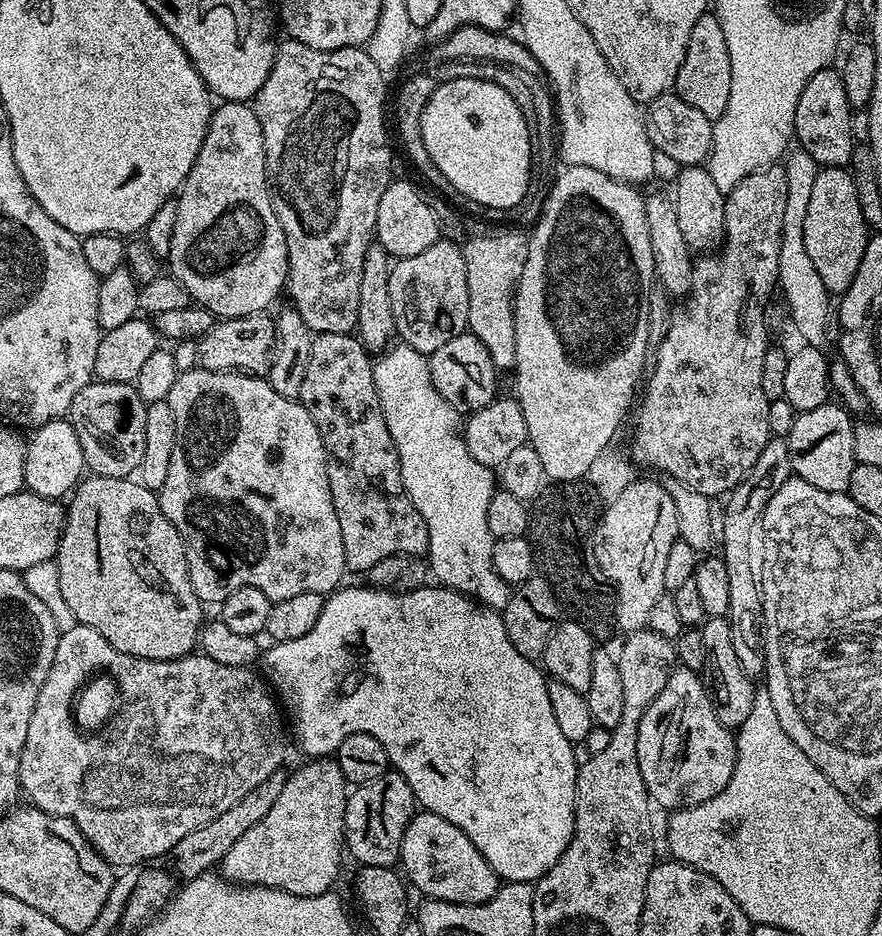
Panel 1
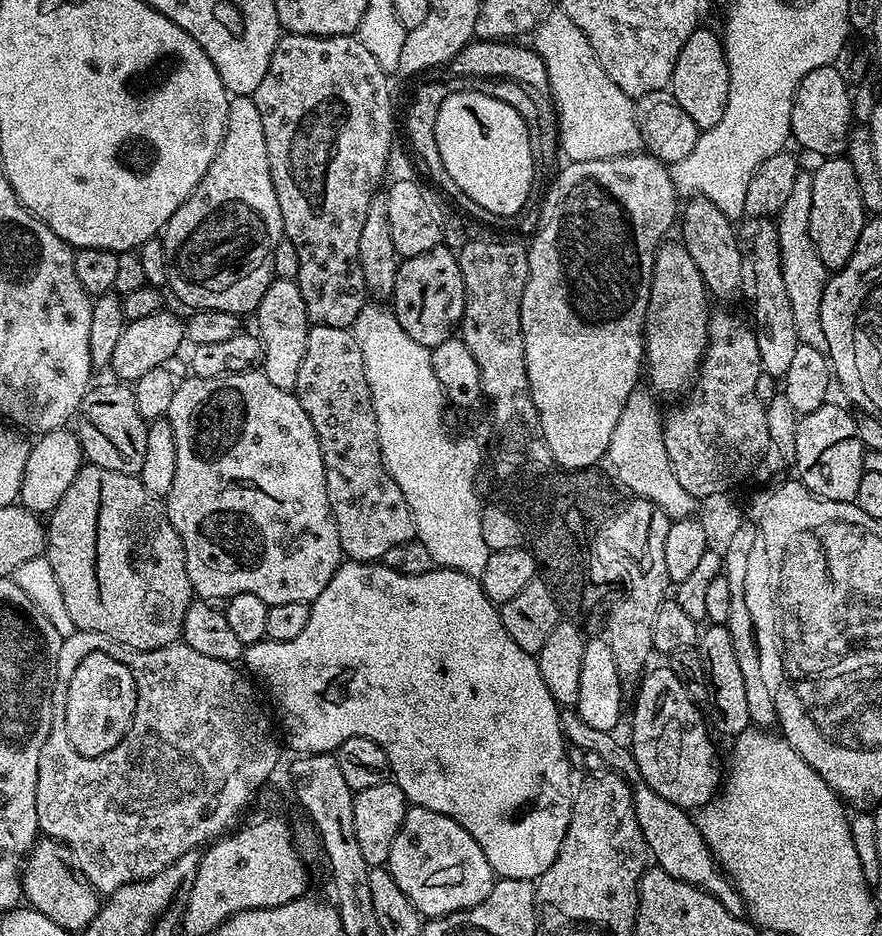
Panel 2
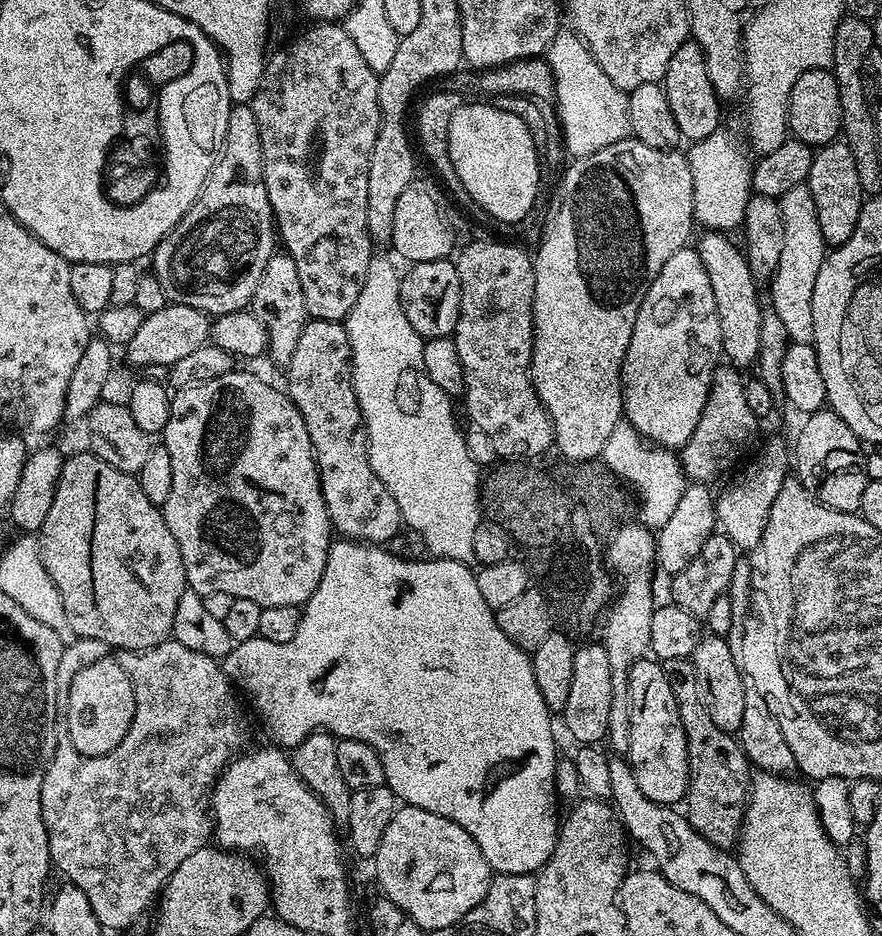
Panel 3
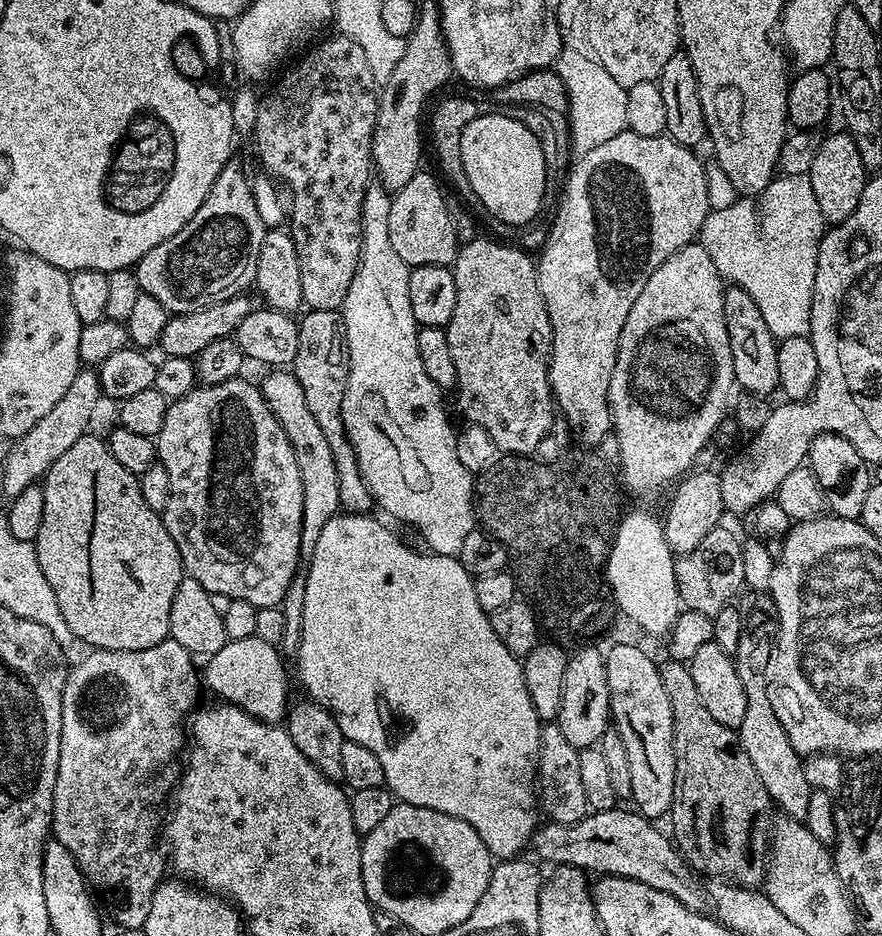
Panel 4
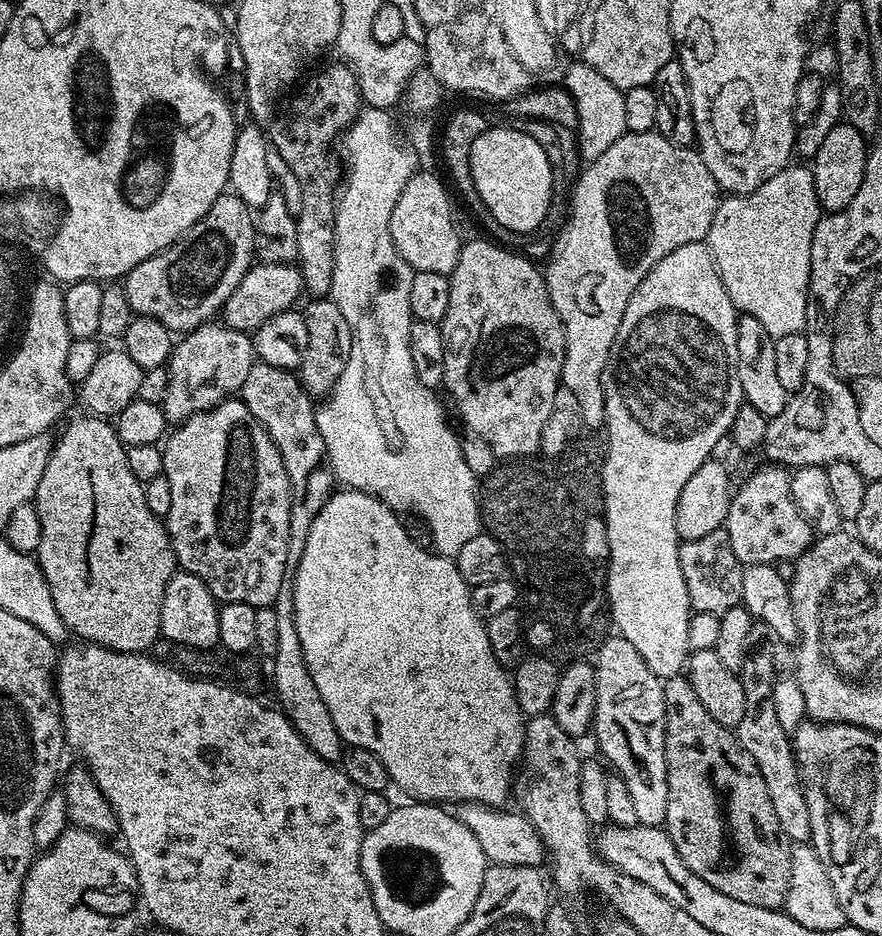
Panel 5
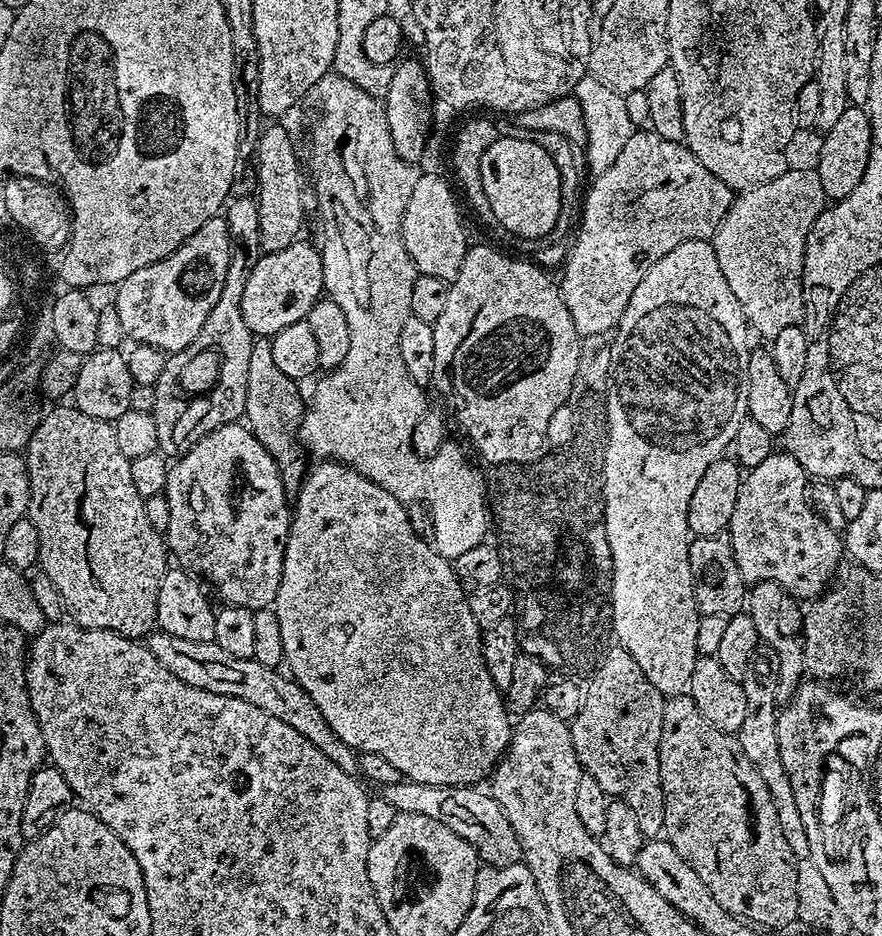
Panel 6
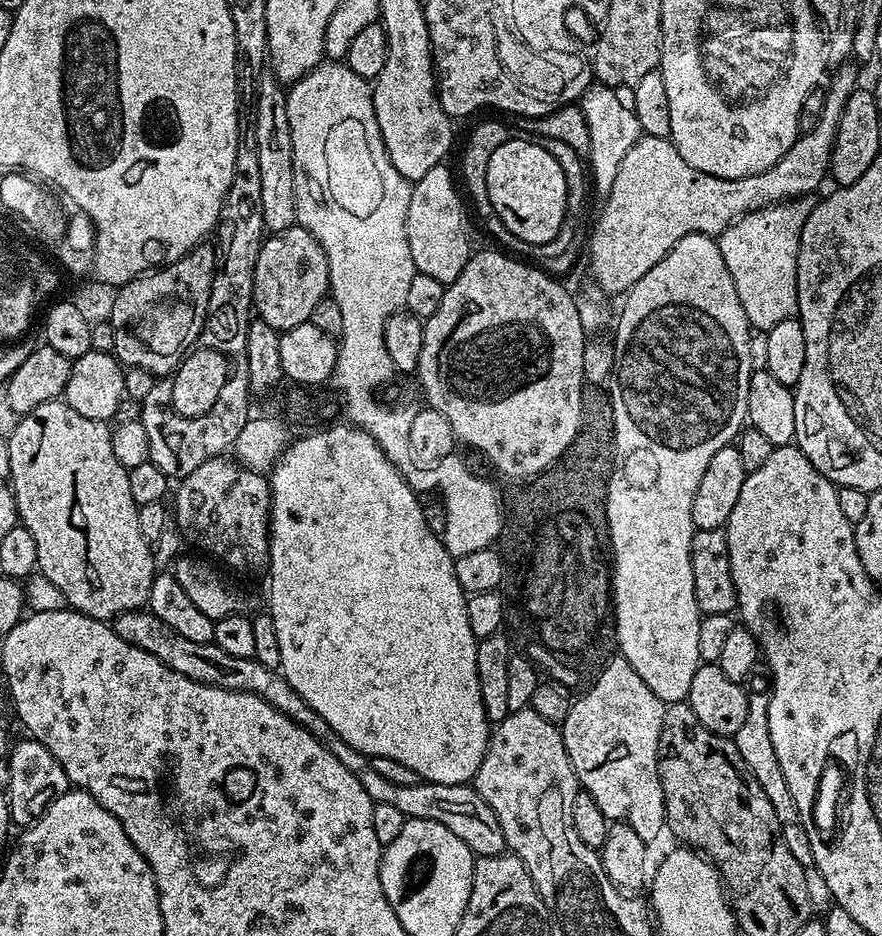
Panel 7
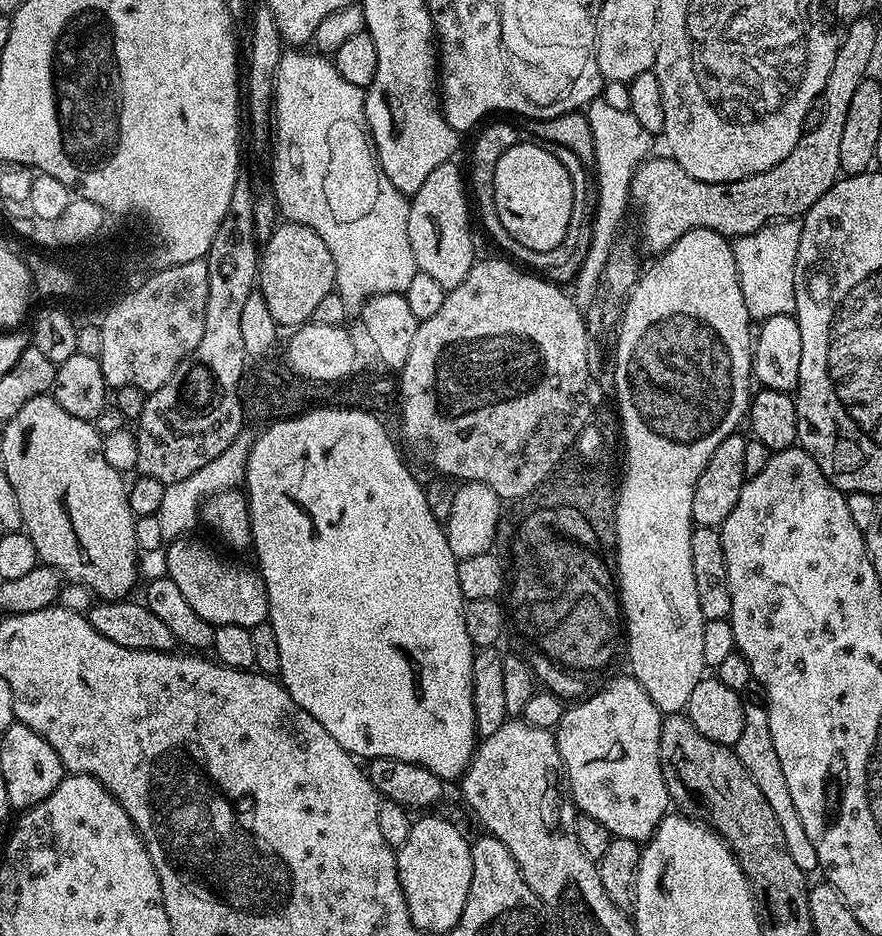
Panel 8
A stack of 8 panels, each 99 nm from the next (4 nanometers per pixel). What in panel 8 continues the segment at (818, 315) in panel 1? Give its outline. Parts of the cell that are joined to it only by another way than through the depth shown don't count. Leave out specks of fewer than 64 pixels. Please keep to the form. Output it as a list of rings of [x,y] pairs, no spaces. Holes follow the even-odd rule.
[[[781,218],[764,224],[757,232],[738,236],[731,241],[734,262],[738,266],[738,282],[742,286],[742,298],[746,298],[746,310],[753,321],[762,322],[778,314],[793,315],[794,266],[798,262],[798,242],[802,223],[796,218]]]

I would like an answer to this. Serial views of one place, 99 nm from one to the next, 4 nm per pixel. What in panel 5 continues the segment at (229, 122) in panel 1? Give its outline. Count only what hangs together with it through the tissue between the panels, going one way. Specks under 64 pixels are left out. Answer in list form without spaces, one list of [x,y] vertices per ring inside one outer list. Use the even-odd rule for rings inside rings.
[[[231,194],[219,196],[206,210],[206,214],[186,234],[178,237],[169,248],[163,248],[158,254],[138,262],[134,270],[130,270],[127,276],[123,277],[122,287],[126,298],[130,302],[133,313],[137,316],[149,316],[162,326],[166,326],[173,334],[187,334],[196,329],[199,324],[211,321],[212,316],[223,309],[226,298],[234,294],[238,282],[252,267],[256,254],[254,238],[256,237],[256,222],[253,209],[242,202],[242,198]]]

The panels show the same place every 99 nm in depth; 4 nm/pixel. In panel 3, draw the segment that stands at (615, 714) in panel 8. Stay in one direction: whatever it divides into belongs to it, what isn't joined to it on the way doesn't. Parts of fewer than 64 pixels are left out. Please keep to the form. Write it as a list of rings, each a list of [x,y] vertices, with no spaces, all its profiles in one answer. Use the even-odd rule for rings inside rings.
[[[655,659],[640,660],[630,670],[630,750],[626,759],[642,793],[656,803],[676,806],[688,794],[688,751],[678,702],[666,682],[663,667]]]

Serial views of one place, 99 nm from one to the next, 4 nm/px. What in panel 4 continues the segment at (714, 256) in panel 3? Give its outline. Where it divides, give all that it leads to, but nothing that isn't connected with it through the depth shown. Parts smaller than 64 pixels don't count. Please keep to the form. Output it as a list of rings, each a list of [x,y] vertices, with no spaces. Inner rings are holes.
[[[735,286],[725,287],[724,301],[722,302],[722,310],[726,318],[726,334],[730,334],[730,358],[734,358],[734,378],[736,384],[745,392],[752,392],[755,396],[763,396],[765,398],[771,397],[771,392],[774,393],[779,389],[780,383],[778,382],[778,354],[776,353],[777,339],[770,334],[770,326],[766,326],[766,318],[762,318],[762,310],[758,310],[758,305],[755,304],[754,298],[750,298],[750,294],[746,294],[746,290]]]

